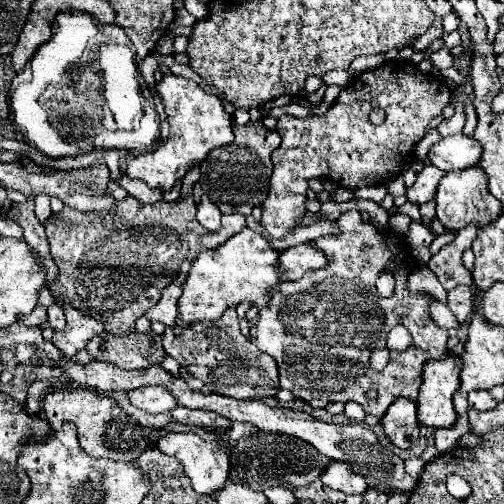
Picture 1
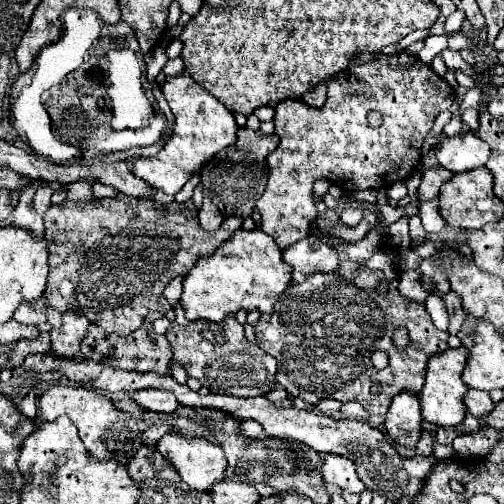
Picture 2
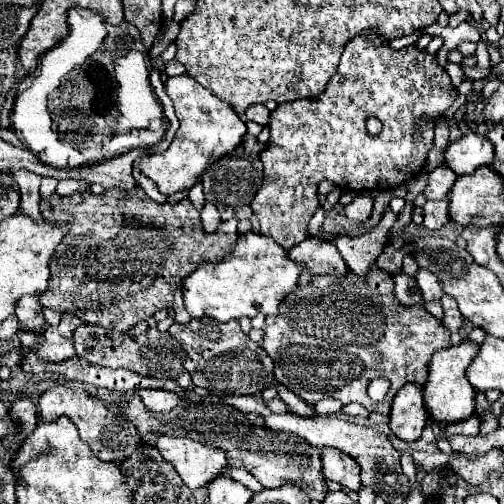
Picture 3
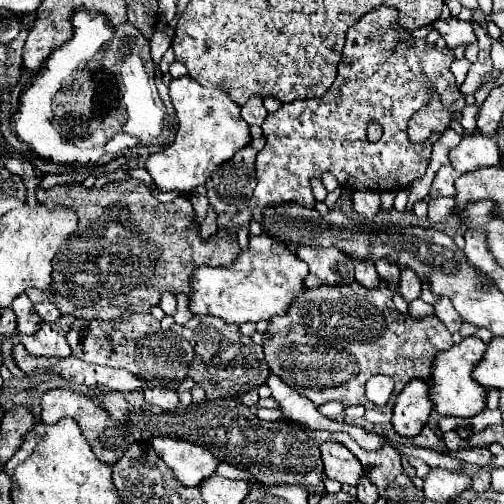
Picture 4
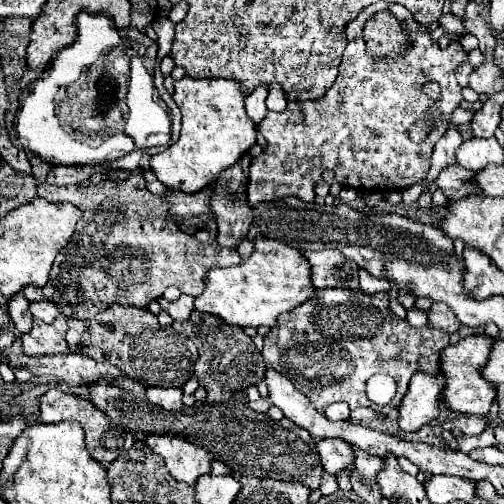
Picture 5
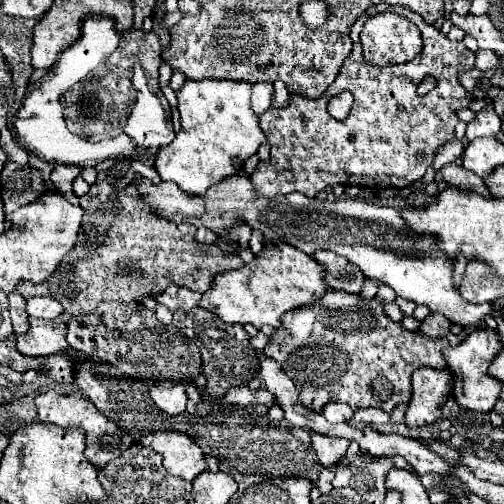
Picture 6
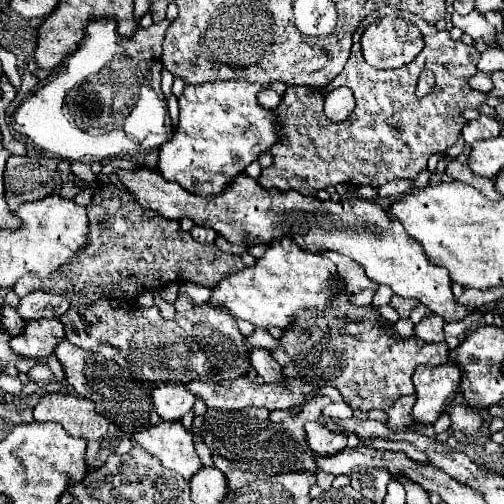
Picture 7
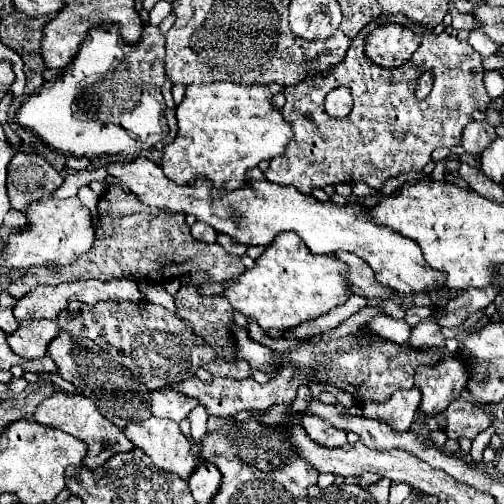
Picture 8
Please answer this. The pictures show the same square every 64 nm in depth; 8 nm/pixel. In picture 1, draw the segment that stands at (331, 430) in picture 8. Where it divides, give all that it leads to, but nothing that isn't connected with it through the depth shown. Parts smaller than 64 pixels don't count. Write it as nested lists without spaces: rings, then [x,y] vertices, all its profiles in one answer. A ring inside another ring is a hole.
[[[330,462],[328,468],[322,474],[324,486],[330,486],[334,490],[340,490],[344,494],[364,494],[368,490],[368,484],[364,482],[362,476],[354,474],[350,464],[344,462]]]

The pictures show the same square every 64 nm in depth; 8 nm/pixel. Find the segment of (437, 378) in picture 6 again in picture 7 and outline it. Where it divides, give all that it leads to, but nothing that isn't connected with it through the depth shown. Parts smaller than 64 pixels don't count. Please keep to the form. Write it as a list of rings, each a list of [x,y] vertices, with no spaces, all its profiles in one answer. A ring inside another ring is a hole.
[[[446,362],[436,368],[420,366],[416,368],[412,380],[418,398],[412,408],[412,416],[416,422],[432,424],[444,412],[444,408],[460,396],[462,372],[454,362]]]

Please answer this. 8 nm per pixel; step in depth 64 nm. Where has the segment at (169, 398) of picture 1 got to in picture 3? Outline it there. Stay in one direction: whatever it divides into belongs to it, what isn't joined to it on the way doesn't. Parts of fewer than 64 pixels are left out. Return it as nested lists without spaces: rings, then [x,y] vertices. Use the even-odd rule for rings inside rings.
[[[140,390],[138,392],[146,408],[156,412],[170,412],[174,406],[180,404],[180,396],[168,390]]]

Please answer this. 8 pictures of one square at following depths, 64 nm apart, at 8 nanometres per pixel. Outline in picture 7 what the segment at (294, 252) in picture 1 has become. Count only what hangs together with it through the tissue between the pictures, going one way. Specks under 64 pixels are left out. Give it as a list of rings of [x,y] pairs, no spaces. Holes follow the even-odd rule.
[[[326,252],[326,256],[338,266],[338,276],[340,276],[340,282],[344,284],[346,292],[354,294],[354,292],[360,292],[360,290],[378,290],[378,284],[374,280],[370,280],[364,272],[364,268],[356,262],[356,260],[350,260],[348,256],[342,256],[338,252]]]

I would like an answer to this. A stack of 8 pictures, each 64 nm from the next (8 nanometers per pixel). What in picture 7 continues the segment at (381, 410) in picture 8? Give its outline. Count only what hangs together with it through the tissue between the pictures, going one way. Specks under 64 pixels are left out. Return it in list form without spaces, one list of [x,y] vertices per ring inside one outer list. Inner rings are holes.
[[[410,394],[410,396],[400,396],[400,400],[396,400],[392,404],[392,408],[386,410],[388,414],[388,428],[390,430],[406,430],[410,428],[410,420],[412,420],[412,408],[416,404],[416,396]]]

